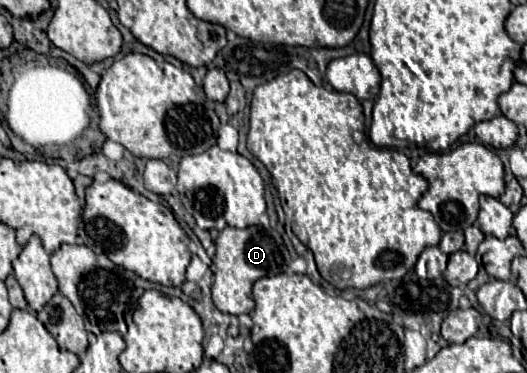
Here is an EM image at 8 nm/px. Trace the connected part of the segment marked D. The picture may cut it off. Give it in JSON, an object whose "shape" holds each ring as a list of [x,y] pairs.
{"shape":[[[226,226],[216,238],[216,254],[212,258],[214,266],[214,284],[212,284],[212,302],[220,312],[226,314],[250,314],[254,308],[252,284],[264,276],[276,276],[286,270],[286,260],[278,248],[276,238],[266,232],[262,226],[250,228],[230,228]]]}

